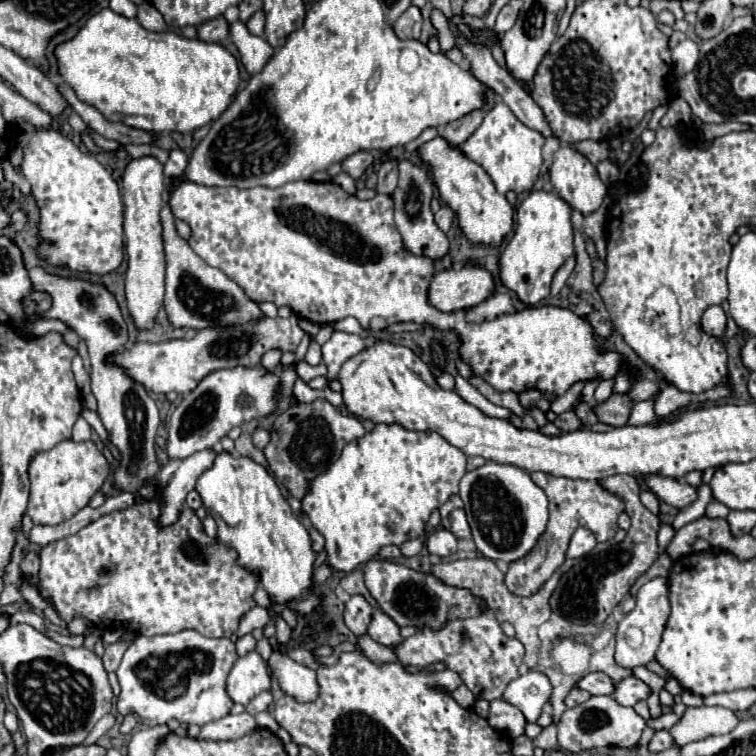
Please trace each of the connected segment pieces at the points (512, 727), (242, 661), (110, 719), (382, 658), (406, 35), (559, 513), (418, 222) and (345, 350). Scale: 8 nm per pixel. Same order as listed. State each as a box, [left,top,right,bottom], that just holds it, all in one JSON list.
[[486,699,526,739],[226,651,270,701],[84,715,116,745],[358,635,396,663],[394,7,422,39],[506,471,624,597],[392,159,450,261],[322,331,364,379]]

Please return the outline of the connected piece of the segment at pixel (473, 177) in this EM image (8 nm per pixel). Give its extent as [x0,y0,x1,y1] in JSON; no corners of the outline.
[418,137,514,245]

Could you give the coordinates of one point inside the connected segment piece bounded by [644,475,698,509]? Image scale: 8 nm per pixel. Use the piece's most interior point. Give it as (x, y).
(673, 492)

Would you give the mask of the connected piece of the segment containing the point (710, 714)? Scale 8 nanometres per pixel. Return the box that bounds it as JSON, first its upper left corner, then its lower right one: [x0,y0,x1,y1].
[670,707,736,747]

